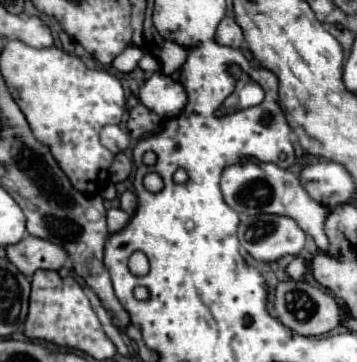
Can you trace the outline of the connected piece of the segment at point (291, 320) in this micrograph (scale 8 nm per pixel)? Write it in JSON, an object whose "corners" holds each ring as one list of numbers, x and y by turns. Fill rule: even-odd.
{"corners":[[295,279,277,283,275,297,273,297,273,309,275,309,275,317,279,323,283,323,287,329,303,337,325,335,333,331,335,327,339,327,339,319,341,319,341,307,329,293,325,293,323,289,315,285,309,285,305,281,295,281]]}

